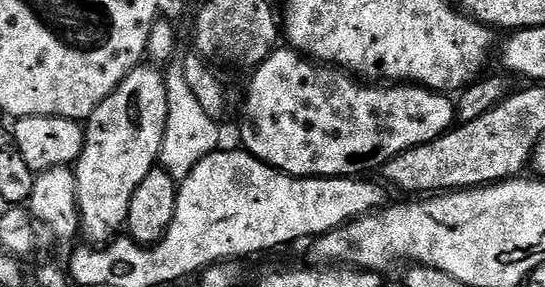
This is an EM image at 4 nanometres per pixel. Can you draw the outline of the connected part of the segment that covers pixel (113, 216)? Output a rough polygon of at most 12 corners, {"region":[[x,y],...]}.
{"region":[[141,65],[86,121],[82,235],[107,245],[157,170],[167,89]]}

